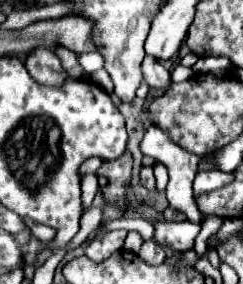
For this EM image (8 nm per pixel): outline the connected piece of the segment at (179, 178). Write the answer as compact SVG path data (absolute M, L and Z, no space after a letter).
M152 124L152 126L146 130L144 140L142 140L142 144L140 144L140 150L142 150L144 156L156 158L158 162L162 162L162 164L168 168L170 182L168 182L168 186L166 186L166 196L168 196L170 208L178 208L179 211L186 215L188 220L201 224L200 216L202 216L202 214L200 214L200 210L198 210L195 203L192 184L194 176L196 176L196 172L198 172L198 166L200 166L200 162L204 160L204 156L198 156L198 154L192 154L192 152L182 150L182 148L180 148L176 142L172 142L172 140L166 136L166 132L164 132L160 126L156 126L156 124Z

